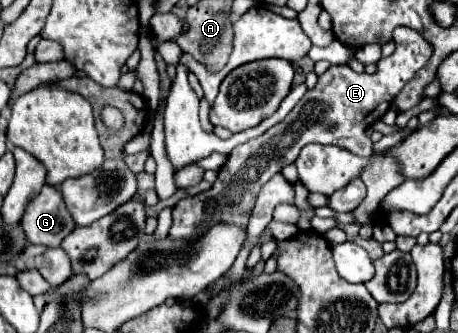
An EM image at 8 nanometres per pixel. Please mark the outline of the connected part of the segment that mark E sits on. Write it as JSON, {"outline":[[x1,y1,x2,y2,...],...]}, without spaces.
{"outline":[[411,27,395,29,395,45,397,47,393,55,381,57,377,61,377,71,373,75,355,73,349,65,331,65,319,77,317,85,303,95,303,99,291,109,291,113,281,123,273,125,263,135,249,139,243,145,237,145,229,153,227,167,221,167,219,179,209,191,203,191,195,197,185,197,175,205,173,227,169,231,169,237,199,239,211,229,211,225,217,223,237,225,245,229,251,217,249,211,255,205,259,189,285,165,295,161,299,151,307,143,339,145,343,149,351,149,361,157,369,157,373,153,371,139,363,131,385,115,397,93,405,87,405,83,415,77,421,67,427,65,433,55,433,45]]}

